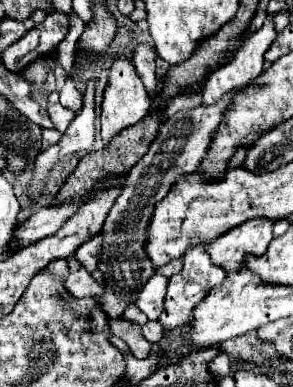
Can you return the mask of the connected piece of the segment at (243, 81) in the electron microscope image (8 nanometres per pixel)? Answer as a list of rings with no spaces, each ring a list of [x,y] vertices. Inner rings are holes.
[[[268,16],[264,26],[244,40],[244,44],[236,52],[236,56],[228,64],[214,70],[210,74],[210,78],[206,78],[204,92],[202,92],[202,104],[206,104],[206,106],[214,104],[224,94],[228,94],[236,88],[244,88],[254,78],[258,78],[258,74],[262,74],[262,70],[264,70],[262,68],[264,52],[270,48],[274,38],[276,38],[276,30],[272,24],[272,16]]]

